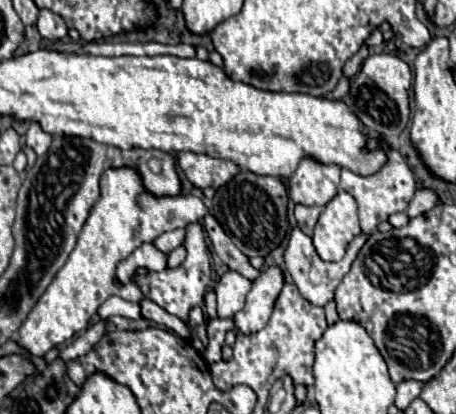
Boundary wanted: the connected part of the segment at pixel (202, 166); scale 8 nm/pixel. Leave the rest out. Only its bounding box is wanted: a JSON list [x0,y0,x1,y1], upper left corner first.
[177,152,239,188]

